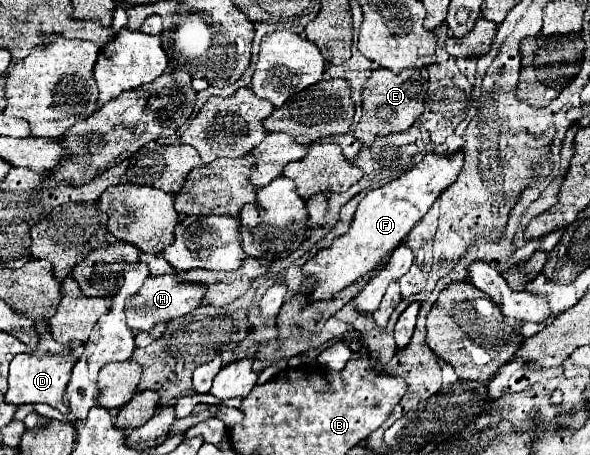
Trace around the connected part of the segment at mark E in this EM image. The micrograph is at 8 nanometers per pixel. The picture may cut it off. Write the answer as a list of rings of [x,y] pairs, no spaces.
[[[381,68],[371,72],[371,78],[367,80],[363,92],[363,116],[353,136],[363,146],[369,148],[377,136],[389,136],[409,130],[415,124],[415,120],[423,114],[425,94],[427,94],[427,80],[421,76],[419,70],[403,70],[401,74],[393,74]]]

